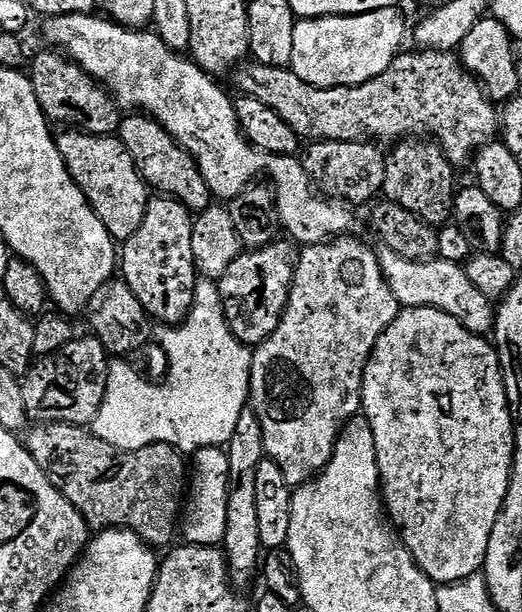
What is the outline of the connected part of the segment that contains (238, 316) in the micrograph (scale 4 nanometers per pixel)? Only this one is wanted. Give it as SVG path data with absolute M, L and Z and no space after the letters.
M276 240L260 250L240 252L237 260L229 264L225 276L217 280L225 320L239 342L254 348L277 332L277 324L281 324L287 307L299 256L294 241Z

